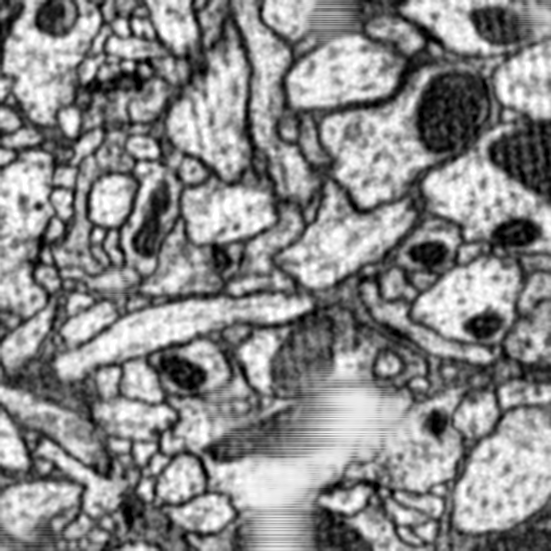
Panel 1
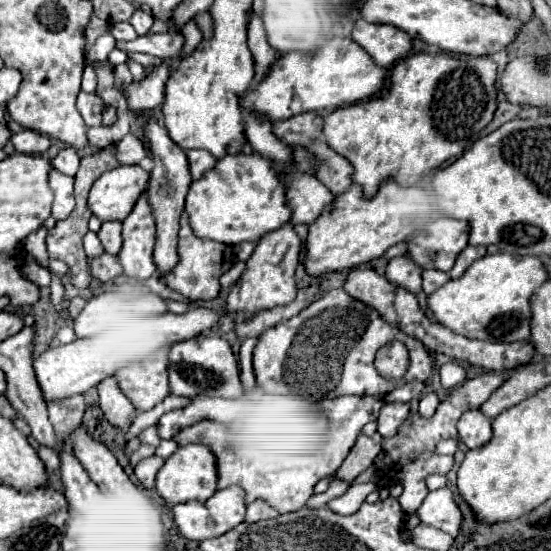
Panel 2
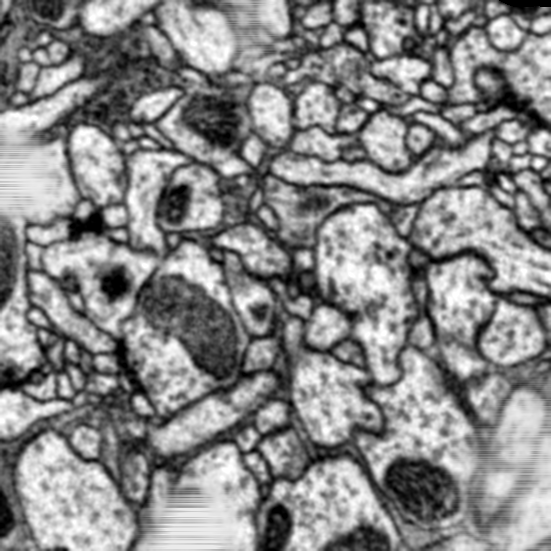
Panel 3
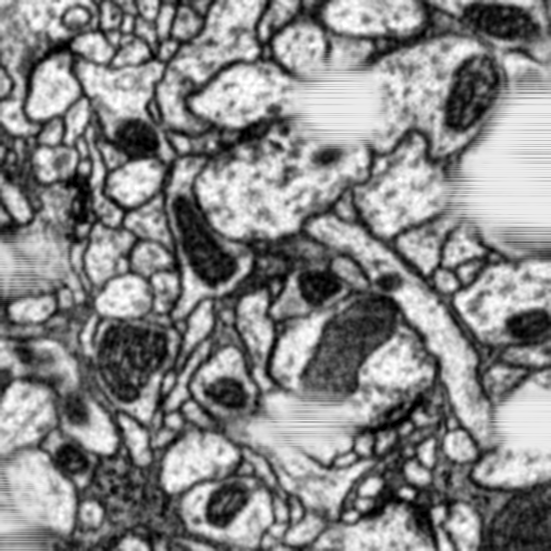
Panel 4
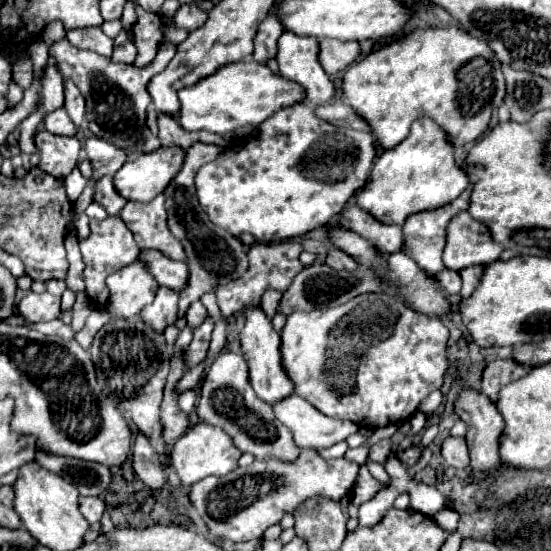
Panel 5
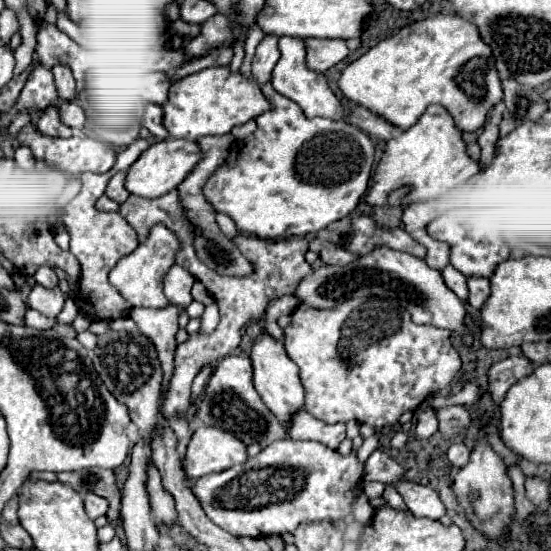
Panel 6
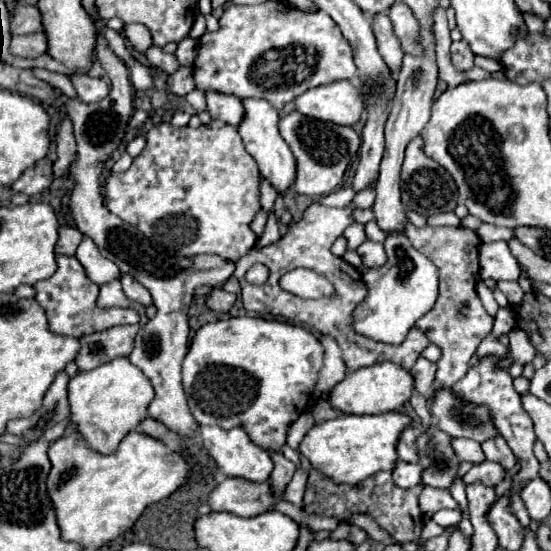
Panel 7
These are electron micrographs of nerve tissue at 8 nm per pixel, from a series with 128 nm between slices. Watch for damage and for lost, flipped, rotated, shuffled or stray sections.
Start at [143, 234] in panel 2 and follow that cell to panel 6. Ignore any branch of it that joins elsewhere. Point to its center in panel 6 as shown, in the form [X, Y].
[178, 285]

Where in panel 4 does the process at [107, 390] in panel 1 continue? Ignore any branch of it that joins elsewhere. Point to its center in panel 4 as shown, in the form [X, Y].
[136, 438]

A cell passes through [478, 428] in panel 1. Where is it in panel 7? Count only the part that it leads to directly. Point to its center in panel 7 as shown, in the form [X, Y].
[89, 89]

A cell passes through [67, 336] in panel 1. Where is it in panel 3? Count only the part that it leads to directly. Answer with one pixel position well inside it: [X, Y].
[271, 110]

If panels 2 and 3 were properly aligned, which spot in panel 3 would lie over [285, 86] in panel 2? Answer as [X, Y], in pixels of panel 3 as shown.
[461, 313]

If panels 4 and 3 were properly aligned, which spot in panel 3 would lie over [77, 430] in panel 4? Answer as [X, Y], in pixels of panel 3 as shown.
[152, 56]

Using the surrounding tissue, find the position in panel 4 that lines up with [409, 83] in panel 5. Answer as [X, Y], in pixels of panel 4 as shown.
[409, 83]

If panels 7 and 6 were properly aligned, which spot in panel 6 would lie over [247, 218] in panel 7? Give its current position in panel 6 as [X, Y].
[306, 332]

